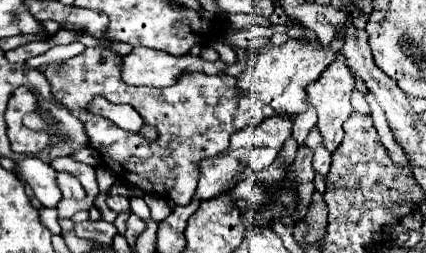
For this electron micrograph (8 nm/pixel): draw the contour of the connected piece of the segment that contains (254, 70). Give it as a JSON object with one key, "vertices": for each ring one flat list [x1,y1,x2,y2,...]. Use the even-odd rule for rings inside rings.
{"vertices":[[341,38,335,40,329,48,323,48,319,44,307,44,307,42,303,44,301,40,287,40,279,48,273,48,273,44,269,44,263,50,253,52,253,62,249,70,245,70,239,78,239,88,251,92,255,98,261,98,267,106,275,110,275,114,297,116,307,108,305,104,307,84,311,84,313,80,317,80,317,76,321,76,325,66,331,60,335,60,339,50,341,50]]}

